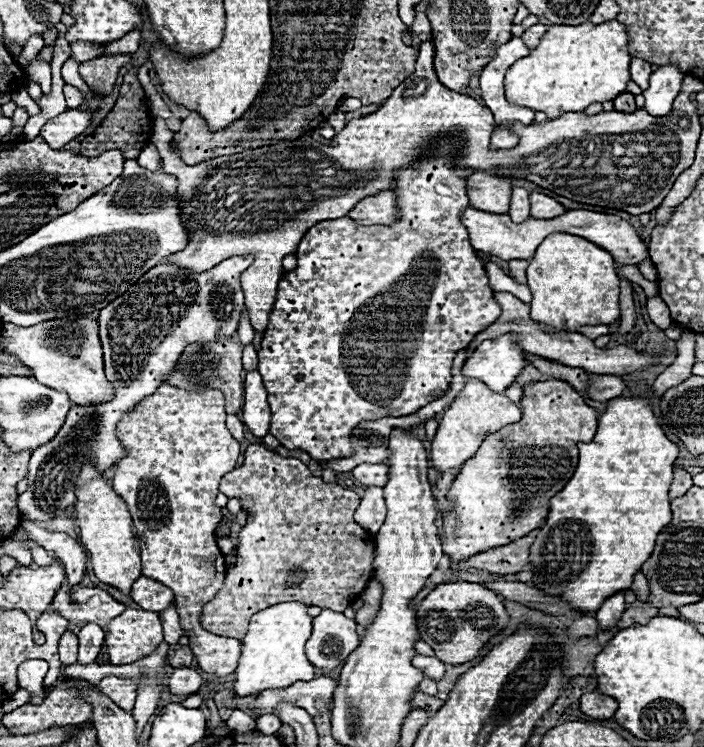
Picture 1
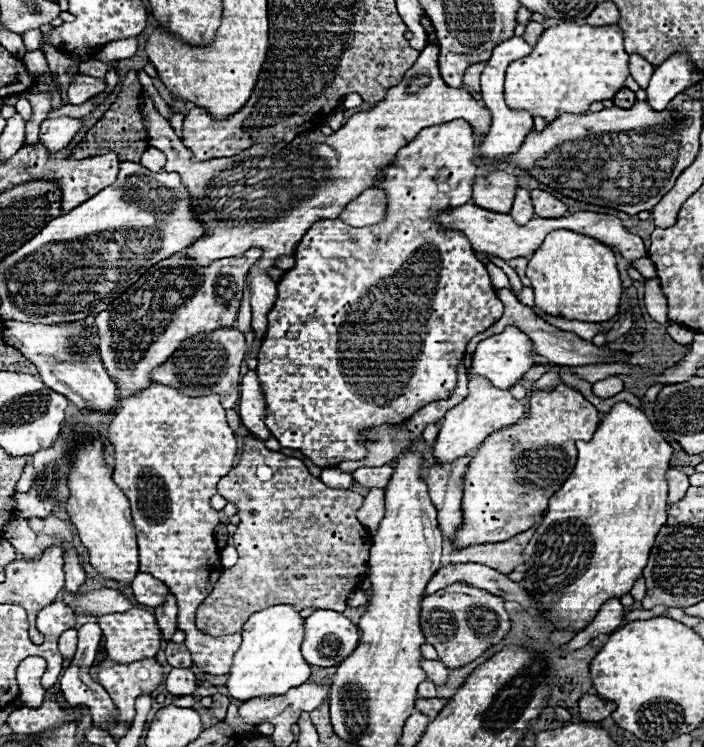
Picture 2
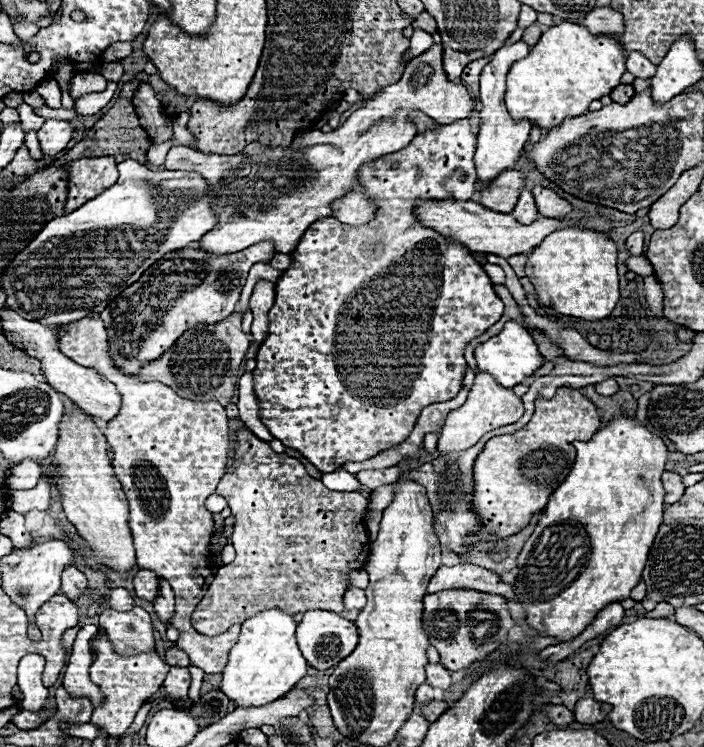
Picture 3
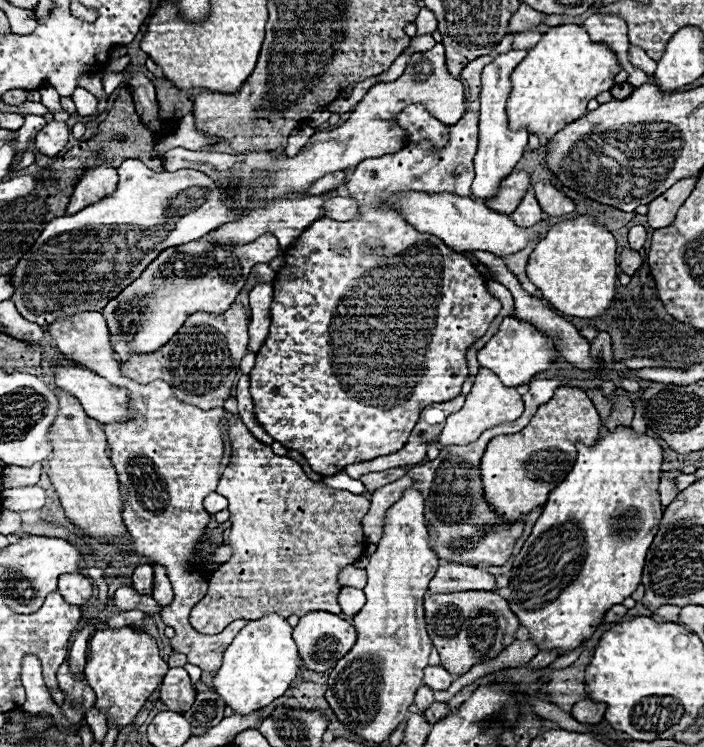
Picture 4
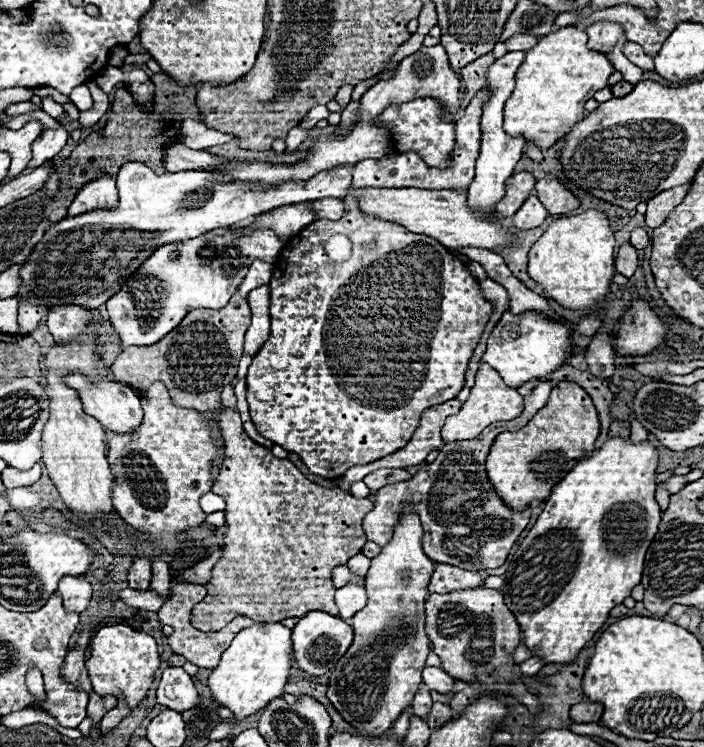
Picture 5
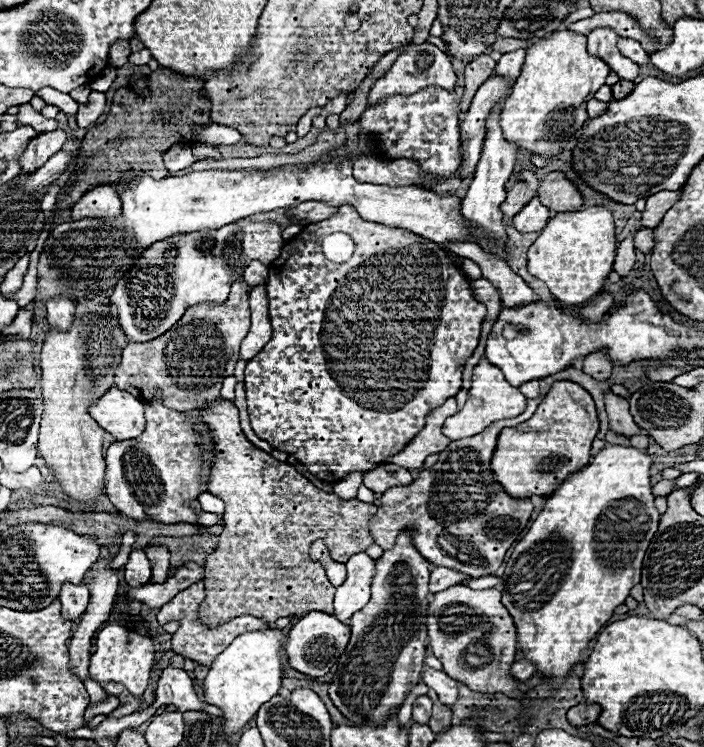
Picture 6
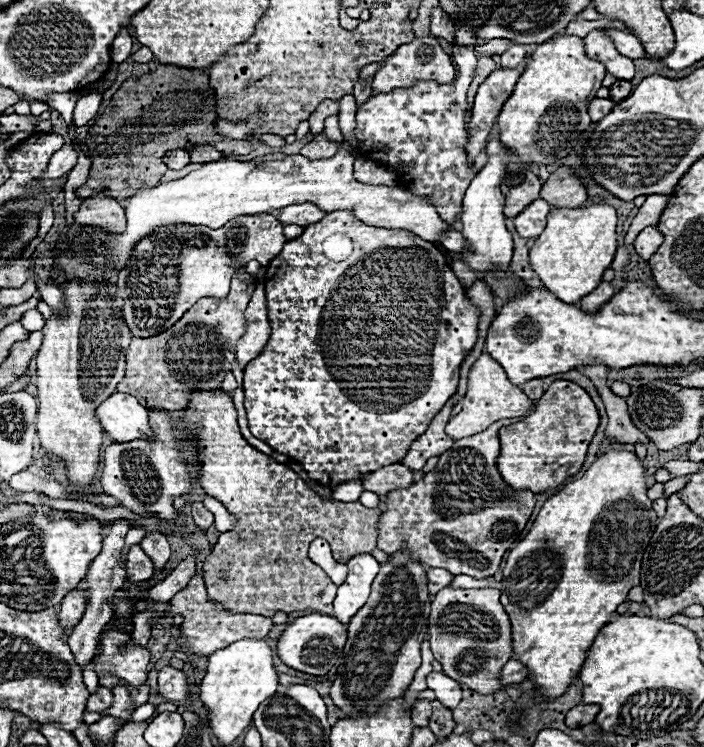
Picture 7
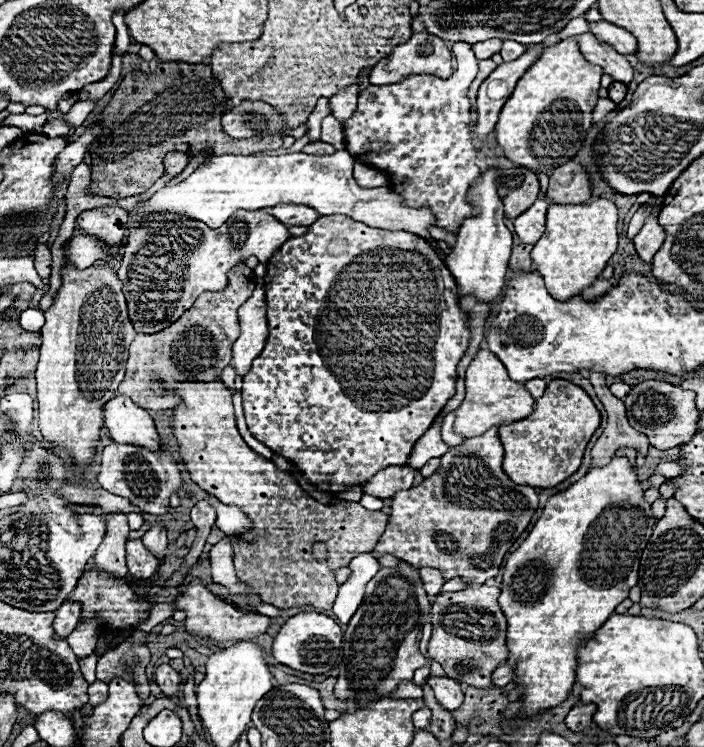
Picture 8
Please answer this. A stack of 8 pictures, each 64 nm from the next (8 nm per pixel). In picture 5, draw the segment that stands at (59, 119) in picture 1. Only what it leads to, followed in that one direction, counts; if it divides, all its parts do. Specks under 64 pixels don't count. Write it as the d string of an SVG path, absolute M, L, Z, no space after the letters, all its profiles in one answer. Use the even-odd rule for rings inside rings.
M60 126L56 130L44 130L34 142L32 142L32 160L28 162L28 168L42 166L46 160L52 160L68 140L68 132Z

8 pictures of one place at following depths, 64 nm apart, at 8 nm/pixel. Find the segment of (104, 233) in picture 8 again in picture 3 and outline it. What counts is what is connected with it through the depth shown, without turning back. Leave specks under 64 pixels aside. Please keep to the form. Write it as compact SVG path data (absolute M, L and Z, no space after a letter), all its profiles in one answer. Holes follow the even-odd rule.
M112 156L104 158L84 158L78 162L72 162L68 166L68 200L66 200L66 212L74 212L74 208L80 208L106 188L114 186L118 180L116 162Z

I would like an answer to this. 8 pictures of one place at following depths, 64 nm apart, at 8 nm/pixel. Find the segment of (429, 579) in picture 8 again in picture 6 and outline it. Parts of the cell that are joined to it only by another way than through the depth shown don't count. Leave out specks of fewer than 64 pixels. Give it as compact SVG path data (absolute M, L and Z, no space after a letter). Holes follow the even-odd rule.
M432 568L430 572L430 592L440 592L442 588L450 588L454 584L460 584L462 580L466 580L468 576L462 572L454 572L450 568Z

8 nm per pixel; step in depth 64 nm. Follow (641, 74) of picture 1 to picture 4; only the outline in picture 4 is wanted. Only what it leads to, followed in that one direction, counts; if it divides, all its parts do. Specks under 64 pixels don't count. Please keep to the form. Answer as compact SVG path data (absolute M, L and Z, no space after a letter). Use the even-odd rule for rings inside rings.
M630 46L628 48L628 60L636 68L642 68L646 74L652 74L654 68L656 68L656 62L650 56L646 56L646 52L642 52L642 48L638 48L638 46Z

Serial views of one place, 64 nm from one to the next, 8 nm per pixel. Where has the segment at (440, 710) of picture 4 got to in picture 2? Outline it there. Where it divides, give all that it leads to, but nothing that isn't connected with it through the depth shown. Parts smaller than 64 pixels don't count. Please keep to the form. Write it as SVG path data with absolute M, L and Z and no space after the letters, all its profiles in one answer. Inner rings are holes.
M418 698L416 700L416 710L422 712L422 714L426 714L430 720L434 720L446 704L448 704L448 700L442 700L442 698L430 698L430 700Z

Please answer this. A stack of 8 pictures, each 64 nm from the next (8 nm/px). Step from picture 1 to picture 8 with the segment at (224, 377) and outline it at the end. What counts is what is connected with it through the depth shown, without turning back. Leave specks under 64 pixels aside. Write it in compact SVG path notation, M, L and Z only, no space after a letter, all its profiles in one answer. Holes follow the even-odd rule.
M242 262L228 272L228 284L220 292L204 292L198 296L194 306L186 310L174 324L156 334L138 334L130 346L130 358L126 378L118 386L118 396L128 396L146 410L168 410L176 406L178 396L156 396L148 384L158 378L172 386L182 380L220 380L222 370L232 362L232 344L238 338L238 314L236 310L252 296L256 282L252 270Z

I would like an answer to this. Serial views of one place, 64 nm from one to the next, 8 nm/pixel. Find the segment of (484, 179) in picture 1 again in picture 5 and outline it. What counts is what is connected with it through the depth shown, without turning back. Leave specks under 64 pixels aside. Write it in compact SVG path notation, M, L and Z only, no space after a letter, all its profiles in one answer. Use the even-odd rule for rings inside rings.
M518 172L512 174L506 182L506 196L496 204L496 212L500 216L514 216L514 212L518 212L520 204L528 200L528 196L534 192L536 180L530 172Z

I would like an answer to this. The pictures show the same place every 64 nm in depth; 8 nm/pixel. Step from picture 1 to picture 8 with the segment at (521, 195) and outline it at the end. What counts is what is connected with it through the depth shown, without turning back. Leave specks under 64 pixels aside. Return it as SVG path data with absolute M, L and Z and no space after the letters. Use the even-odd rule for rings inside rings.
M536 200L524 214L514 220L514 228L518 238L524 244L536 244L546 228L546 200Z

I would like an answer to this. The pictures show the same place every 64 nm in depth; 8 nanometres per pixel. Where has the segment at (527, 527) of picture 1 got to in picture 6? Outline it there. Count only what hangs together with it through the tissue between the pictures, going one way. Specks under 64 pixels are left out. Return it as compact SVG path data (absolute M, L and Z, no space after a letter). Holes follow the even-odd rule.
M558 380L542 398L534 416L498 436L492 470L510 496L548 496L590 458L590 444L598 434L598 412L592 396L578 384Z

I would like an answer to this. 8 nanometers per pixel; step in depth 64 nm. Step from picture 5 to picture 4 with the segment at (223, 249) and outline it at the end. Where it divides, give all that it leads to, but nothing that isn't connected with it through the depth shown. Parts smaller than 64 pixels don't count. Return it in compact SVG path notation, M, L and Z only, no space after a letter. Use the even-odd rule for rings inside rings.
M272 234L238 246L220 246L200 238L162 250L132 284L106 304L108 330L114 334L112 348L120 360L126 360L130 352L154 352L178 332L186 316L194 312L224 312L230 308L246 284L250 268L258 262L272 262L280 252L280 244Z

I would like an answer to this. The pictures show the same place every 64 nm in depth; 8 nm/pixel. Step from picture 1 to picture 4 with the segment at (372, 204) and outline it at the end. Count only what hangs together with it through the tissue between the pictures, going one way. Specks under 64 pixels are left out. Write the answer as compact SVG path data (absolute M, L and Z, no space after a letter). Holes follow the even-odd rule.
M348 196L326 198L324 204L322 204L322 210L324 210L326 218L338 220L338 222L346 222L346 220L358 216L358 208L356 208L354 200L350 200Z

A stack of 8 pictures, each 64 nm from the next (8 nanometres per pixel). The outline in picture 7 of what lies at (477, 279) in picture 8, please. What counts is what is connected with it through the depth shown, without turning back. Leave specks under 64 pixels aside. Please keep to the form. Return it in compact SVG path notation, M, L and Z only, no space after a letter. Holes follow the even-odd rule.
M498 136L488 142L486 146L488 162L486 166L476 174L470 188L464 196L464 212L462 212L462 236L468 242L468 250L460 252L460 258L454 258L450 268L462 282L462 286L468 290L474 282L482 280L486 272L494 272L496 276L502 276L508 270L510 258L512 258L512 234L504 226L504 196L500 192L500 184L506 176L504 162L510 158L508 150L500 144Z

